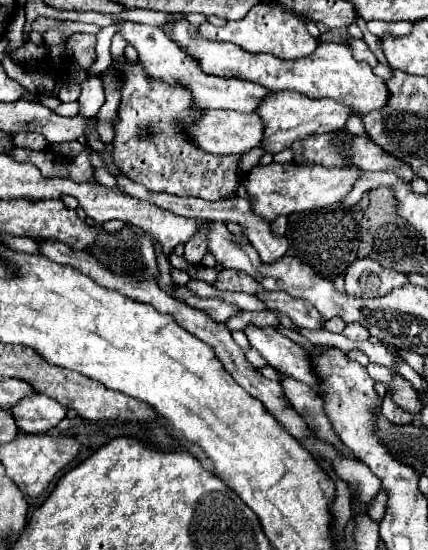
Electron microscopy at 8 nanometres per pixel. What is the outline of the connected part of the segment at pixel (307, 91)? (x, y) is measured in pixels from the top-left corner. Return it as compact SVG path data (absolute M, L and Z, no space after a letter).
M182 19L172 30L172 38L178 44L186 46L186 54L196 58L200 68L208 74L222 76L222 78L238 78L238 80L252 80L256 84L264 84L268 90L292 90L300 92L308 98L332 98L342 104L348 104L358 116L372 112L384 106L388 100L388 88L384 80L380 80L366 62L358 62L352 58L350 46L322 42L310 56L298 60L280 60L276 56L256 56L236 48L230 42L210 42L204 40L200 34L190 36L190 23Z

